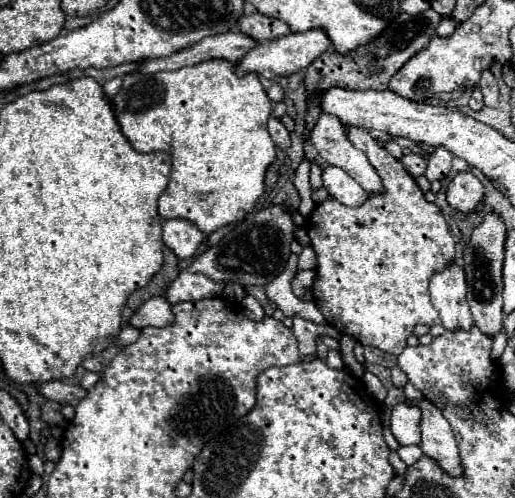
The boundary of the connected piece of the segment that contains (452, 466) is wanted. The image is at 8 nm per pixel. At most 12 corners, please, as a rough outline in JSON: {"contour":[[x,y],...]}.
{"contour":[[427,399],[419,405],[421,449],[461,477],[459,449],[443,413]]}

